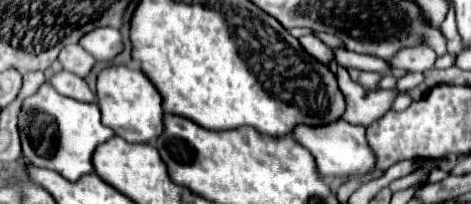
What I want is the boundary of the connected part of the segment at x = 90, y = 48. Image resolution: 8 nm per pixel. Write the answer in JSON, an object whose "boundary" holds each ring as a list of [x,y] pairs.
{"boundary":[[[98,28],[80,38],[80,46],[96,60],[110,62],[122,50],[122,36],[114,28]]]}

